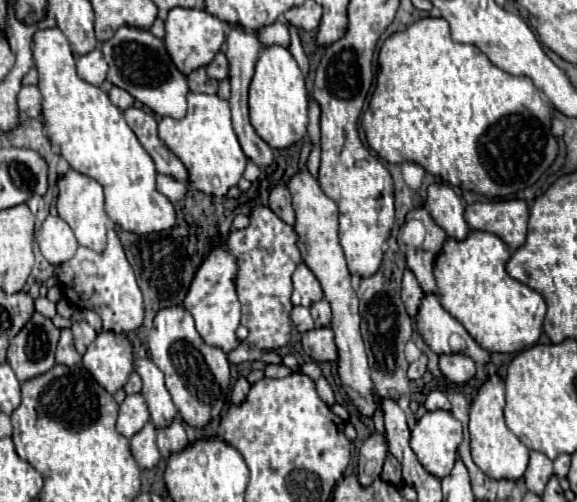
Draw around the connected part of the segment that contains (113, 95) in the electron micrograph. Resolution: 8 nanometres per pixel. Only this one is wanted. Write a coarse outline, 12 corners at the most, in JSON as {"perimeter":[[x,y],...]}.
{"perimeter":[[112,87],[108,97],[118,109],[134,105],[134,97],[124,89]]}

